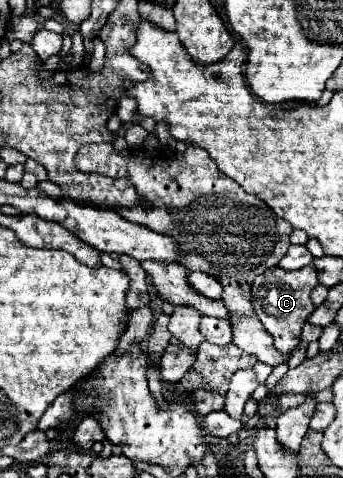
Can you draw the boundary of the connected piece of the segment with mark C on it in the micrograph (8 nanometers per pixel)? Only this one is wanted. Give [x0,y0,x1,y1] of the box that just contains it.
[253,266,317,354]

